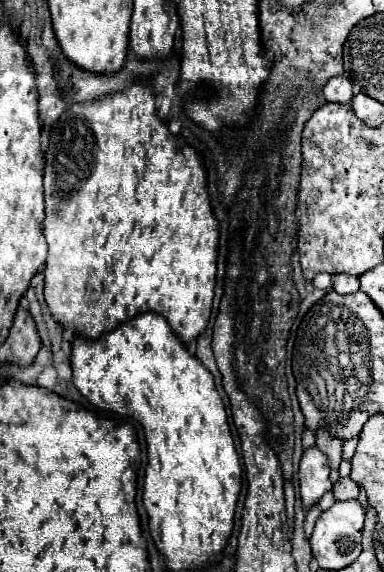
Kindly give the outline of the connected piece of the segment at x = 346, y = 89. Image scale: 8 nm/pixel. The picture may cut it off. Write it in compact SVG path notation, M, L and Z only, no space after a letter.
M336 76L336 78L330 78L324 88L322 88L322 94L328 102L338 102L338 104L346 104L354 98L354 86L348 78L344 76Z

